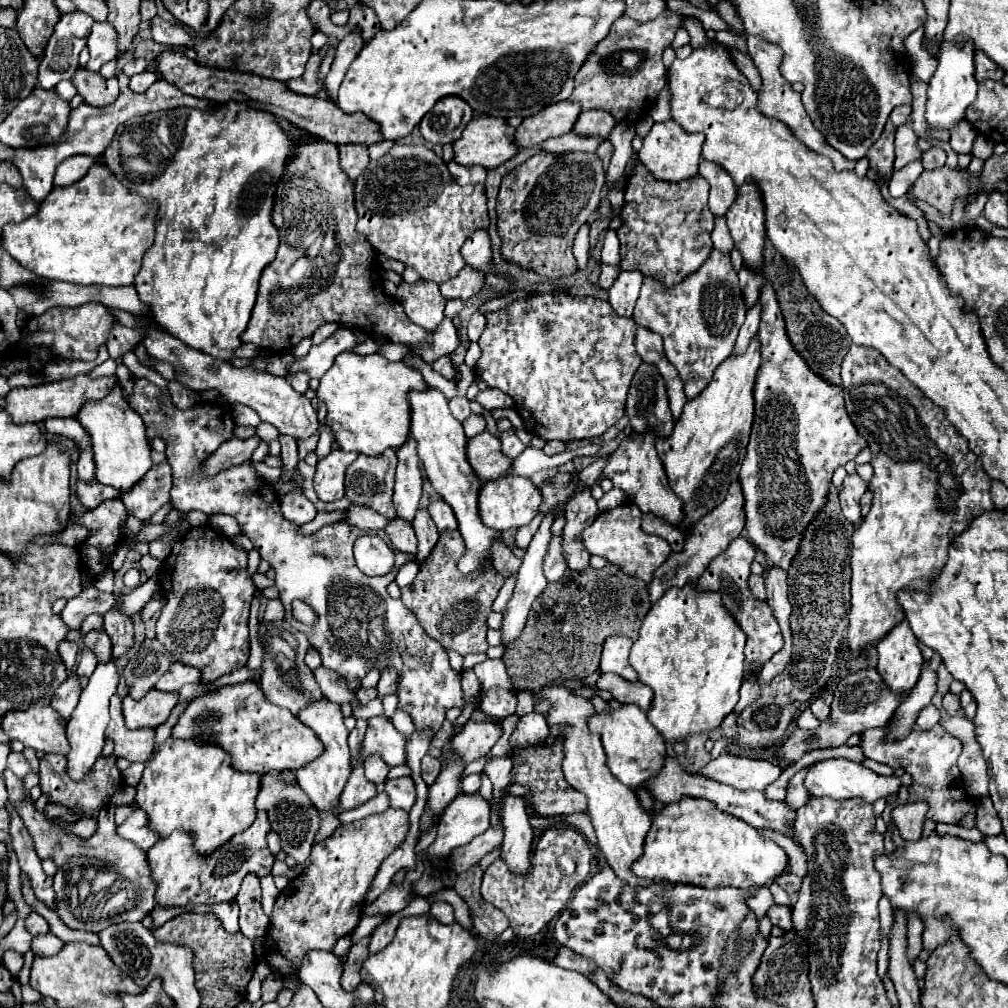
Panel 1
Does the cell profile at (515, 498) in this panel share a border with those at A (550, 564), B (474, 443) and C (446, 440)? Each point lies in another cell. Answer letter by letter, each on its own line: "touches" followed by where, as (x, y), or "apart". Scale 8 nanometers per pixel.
A: apart
B: touches (497, 479)
C: touches (479, 514)

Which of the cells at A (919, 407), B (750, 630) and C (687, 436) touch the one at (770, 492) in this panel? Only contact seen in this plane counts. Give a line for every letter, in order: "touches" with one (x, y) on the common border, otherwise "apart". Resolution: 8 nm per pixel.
A: touches (851, 418)
B: touches (749, 540)
C: touches (753, 406)

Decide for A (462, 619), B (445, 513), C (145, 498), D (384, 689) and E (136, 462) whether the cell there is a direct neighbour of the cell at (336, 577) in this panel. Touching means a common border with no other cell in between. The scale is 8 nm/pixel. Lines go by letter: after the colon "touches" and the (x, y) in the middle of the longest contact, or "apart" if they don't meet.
A: touches (421, 625)
B: apart
C: touches (172, 479)
D: touches (396, 676)
E: touches (140, 416)

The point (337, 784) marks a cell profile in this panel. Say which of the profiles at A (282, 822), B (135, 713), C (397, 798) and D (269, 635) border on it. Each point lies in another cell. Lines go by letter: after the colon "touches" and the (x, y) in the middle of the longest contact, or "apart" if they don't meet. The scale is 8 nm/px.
A: touches (307, 796)
B: apart
C: apart
D: touches (308, 703)

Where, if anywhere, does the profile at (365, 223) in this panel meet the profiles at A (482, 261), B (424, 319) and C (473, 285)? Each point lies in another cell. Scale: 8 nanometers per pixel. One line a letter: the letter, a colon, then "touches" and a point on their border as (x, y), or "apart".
A: touches (465, 241)
B: touches (430, 281)
C: touches (453, 276)

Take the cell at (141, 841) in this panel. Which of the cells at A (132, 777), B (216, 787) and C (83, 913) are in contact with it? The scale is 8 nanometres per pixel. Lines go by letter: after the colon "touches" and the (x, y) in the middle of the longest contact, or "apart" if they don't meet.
A: apart
B: touches (147, 823)
C: touches (129, 841)

